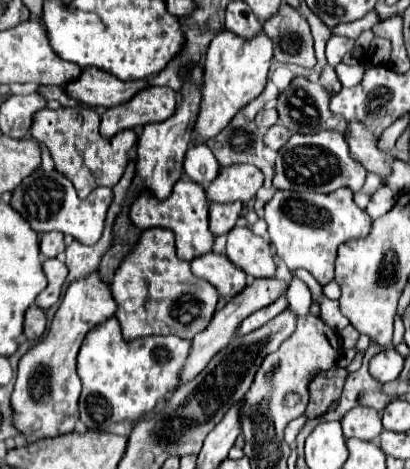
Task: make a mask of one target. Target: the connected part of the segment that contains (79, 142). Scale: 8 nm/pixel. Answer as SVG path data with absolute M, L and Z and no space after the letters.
M43 108L33 116L33 124L31 124L31 136L49 148L51 158L55 162L57 172L61 172L63 176L67 176L77 194L85 200L95 188L99 186L109 186L113 188L127 164L129 164L129 156L127 152L133 148L137 136L133 130L123 130L119 134L115 134L111 140L103 138L99 134L99 114L93 108L57 108L57 110L49 110Z

